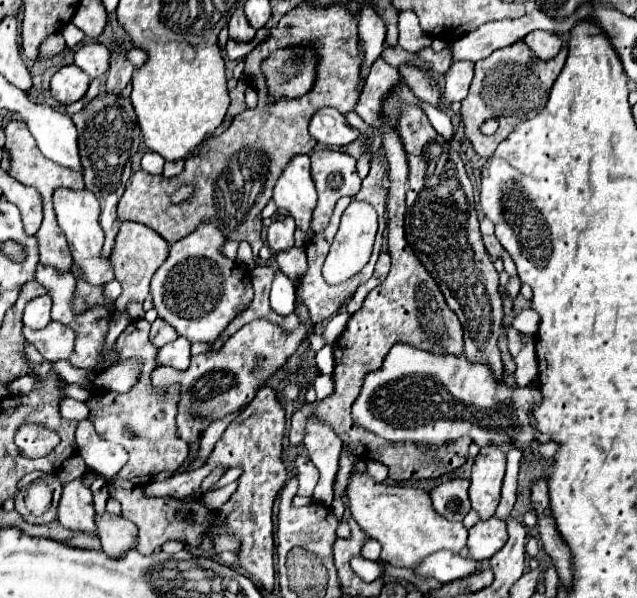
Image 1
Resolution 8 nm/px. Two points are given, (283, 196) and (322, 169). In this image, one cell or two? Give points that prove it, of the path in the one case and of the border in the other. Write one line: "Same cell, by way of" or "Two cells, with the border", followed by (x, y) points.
Two cells, with the border (309, 154), (311, 161), (312, 177), (315, 181), (315, 186), (318, 194), (318, 204), (316, 205), (311, 220), (311, 228), (313, 229), (314, 233)

